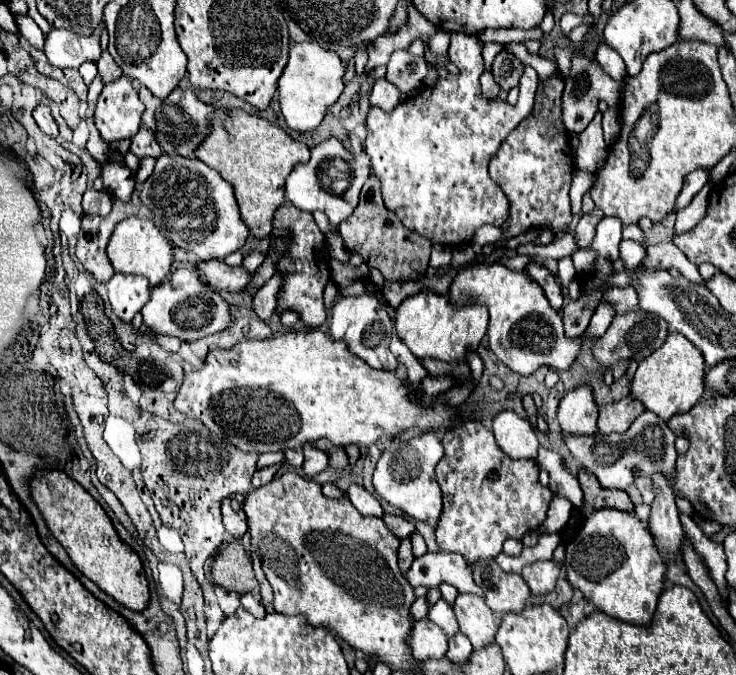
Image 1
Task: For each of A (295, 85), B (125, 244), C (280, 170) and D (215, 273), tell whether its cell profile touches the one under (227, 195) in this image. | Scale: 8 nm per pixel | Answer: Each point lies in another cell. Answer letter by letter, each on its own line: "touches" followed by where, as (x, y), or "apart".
A: apart
B: touches (162, 233)
C: touches (231, 187)
D: touches (210, 259)

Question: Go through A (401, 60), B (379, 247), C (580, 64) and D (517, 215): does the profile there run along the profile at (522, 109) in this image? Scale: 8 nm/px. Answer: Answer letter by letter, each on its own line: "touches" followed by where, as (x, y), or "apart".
A: touches (415, 92)
B: touches (397, 215)
C: apart
D: touches (499, 148)

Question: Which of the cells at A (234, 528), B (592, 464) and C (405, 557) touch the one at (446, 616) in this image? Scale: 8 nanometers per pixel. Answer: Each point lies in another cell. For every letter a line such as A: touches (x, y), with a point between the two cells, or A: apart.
A: apart
B: apart
C: apart

